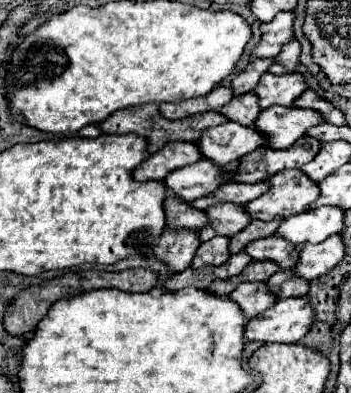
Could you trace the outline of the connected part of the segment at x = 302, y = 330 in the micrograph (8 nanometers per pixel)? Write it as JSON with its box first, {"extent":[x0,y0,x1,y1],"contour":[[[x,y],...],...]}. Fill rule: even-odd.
{"extent":[245,295,315,343],"contour":[[[307,295],[279,299],[275,307],[247,321],[245,339],[261,343],[299,343],[313,327],[315,311]]]}

